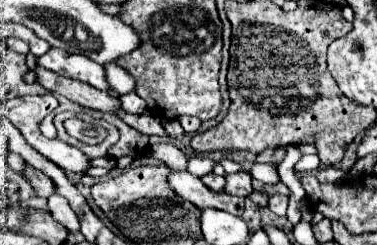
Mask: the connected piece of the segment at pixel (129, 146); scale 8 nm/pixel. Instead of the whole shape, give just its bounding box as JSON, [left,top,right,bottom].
[108,116,148,158]

